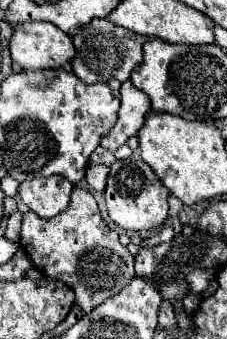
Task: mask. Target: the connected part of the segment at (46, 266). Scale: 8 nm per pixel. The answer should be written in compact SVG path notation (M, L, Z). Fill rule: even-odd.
M75 187L71 193L71 205L51 219L27 211L23 215L19 243L37 271L63 281L75 291L75 303L85 313L91 313L105 299L117 295L135 277L133 255L119 243L119 233L103 221L93 195L81 187Z

